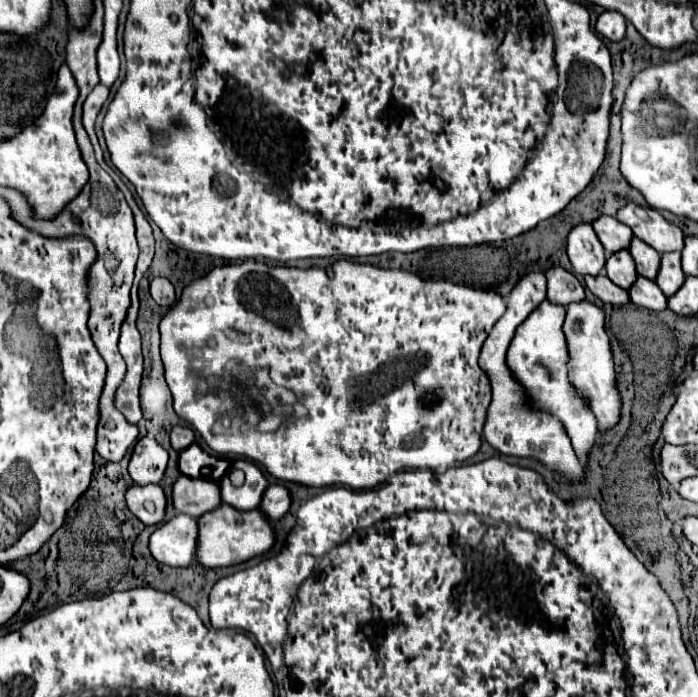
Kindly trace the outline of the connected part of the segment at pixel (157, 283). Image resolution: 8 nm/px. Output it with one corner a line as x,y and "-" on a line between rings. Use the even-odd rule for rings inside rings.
154,278
150,284
150,294
156,304
170,308
174,304
174,286
166,278

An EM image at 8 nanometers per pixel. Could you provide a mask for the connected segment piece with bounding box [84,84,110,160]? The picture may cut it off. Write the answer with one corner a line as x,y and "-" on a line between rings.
98,84
98,86
90,92
90,96
86,98
86,102
84,102
84,128
86,128
86,132
88,132
88,136
90,136
92,144
94,144
96,160
104,160
104,156
102,156
102,148
100,148
100,144
98,144
94,126
96,126
96,118
98,118
98,114
100,114
100,108
102,108
104,102
108,100
108,96
110,96
110,88
104,86
104,84

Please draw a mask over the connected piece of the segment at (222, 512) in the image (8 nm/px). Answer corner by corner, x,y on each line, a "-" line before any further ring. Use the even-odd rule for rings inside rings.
220,504
216,510
198,518
200,536
198,536
198,558
196,562
204,566
234,566
246,562
254,556
268,552
276,542
276,532
272,522
264,516
260,508
250,512
242,512
230,508
228,504

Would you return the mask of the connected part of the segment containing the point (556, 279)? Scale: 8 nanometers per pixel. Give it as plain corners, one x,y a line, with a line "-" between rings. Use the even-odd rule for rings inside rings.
560,266
550,268
546,272
546,278
548,278
548,296
546,296
548,302
568,306
568,304
580,302
584,298
582,284
568,270
564,270

